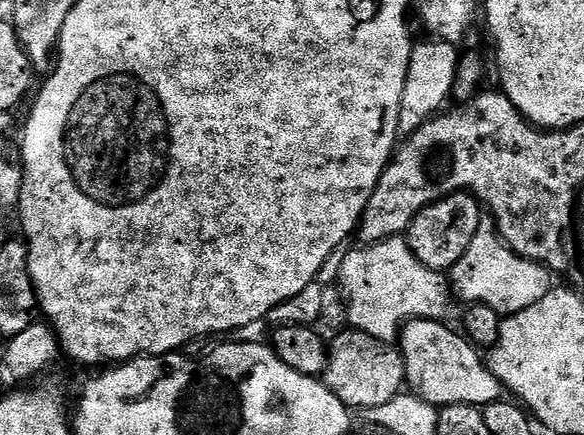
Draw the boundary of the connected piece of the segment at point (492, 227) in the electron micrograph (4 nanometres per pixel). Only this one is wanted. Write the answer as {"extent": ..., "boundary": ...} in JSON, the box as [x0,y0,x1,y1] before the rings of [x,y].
{"extent":[451,218,551,317],"boundary":[[[482,218],[475,237],[471,237],[471,245],[467,245],[467,253],[459,257],[451,272],[451,291],[462,299],[462,304],[482,303],[495,313],[508,317],[523,309],[531,309],[535,301],[543,301],[551,289],[551,272],[540,263],[519,257],[501,240],[497,225],[492,218]]]}

